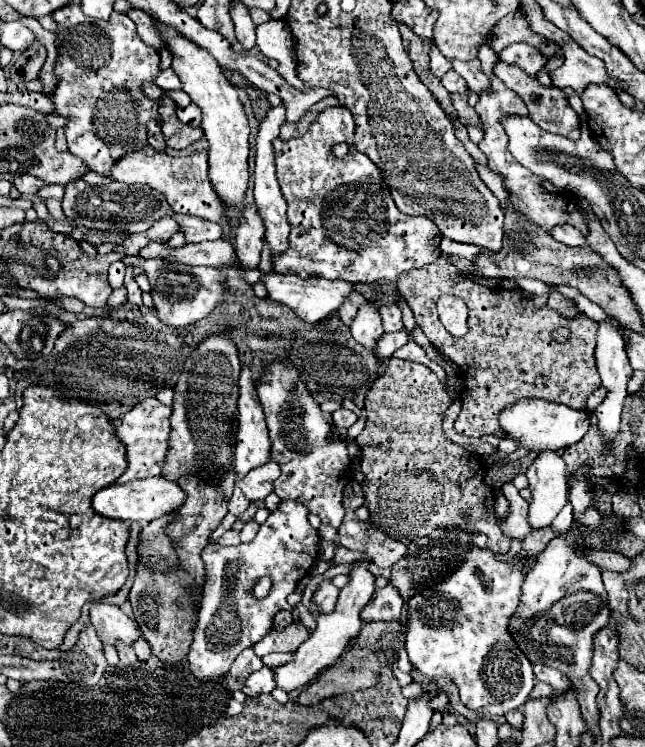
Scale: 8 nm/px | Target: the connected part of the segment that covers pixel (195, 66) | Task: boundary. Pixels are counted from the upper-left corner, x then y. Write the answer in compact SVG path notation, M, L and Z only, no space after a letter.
M158 24L168 50L172 50L174 60L172 68L182 80L182 90L192 98L196 106L202 108L202 130L210 142L208 150L208 164L210 164L210 182L220 200L232 208L240 206L244 202L246 190L248 190L248 136L250 136L250 124L244 114L242 102L238 100L236 88L224 78L222 68L218 62L198 48L196 44L190 44L190 40L184 40L180 34L172 32L172 28L164 28Z

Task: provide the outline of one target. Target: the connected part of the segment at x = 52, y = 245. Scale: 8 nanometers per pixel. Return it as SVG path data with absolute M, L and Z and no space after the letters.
M162 218L158 220L150 230L142 232L142 234L132 234L130 238L126 238L126 242L117 245L116 249L112 251L112 254L96 255L96 258L90 258L86 256L78 242L66 234L56 234L56 232L50 232L48 226L42 222L42 220L36 220L36 222L24 222L24 228L20 232L20 238L22 242L28 242L28 244L36 244L38 242L44 242L42 248L46 252L52 252L52 256L56 256L60 262L64 262L64 270L58 274L58 276L46 276L46 274L38 274L32 266L24 266L20 262L14 262L10 260L10 276L14 278L14 282L22 288L30 288L38 294L38 288L42 292L42 296L50 298L50 296L67 296L75 297L85 303L87 306L100 308L100 310L106 310L106 312L112 312L114 308L108 306L108 298L112 294L112 288L108 284L108 266L112 262L122 260L124 254L138 254L140 248L144 248L150 240L170 240L170 236L178 230L178 224L172 220L172 218Z

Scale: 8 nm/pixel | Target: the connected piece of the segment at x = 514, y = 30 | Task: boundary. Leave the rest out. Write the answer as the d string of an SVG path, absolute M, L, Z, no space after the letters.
M516 10L514 14L504 16L500 20L500 24L494 26L494 30L490 34L490 42L492 42L492 46L494 46L496 52L502 52L512 42L526 42L526 44L538 48L546 58L552 58L552 56L562 58L564 56L560 44L548 42L544 36L532 32L530 24L526 22L524 14L520 14L520 10Z

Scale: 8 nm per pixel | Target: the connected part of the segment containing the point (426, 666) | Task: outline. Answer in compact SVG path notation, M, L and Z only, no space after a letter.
M470 548L466 558L458 564L458 568L448 574L444 580L436 582L434 586L422 588L418 594L414 594L408 604L408 624L406 624L406 652L414 668L426 676L426 678L448 678L452 680L458 690L462 702L476 710L484 718L502 716L508 710L520 708L532 688L534 688L534 672L530 660L520 652L516 640L512 638L508 630L508 622L512 618L512 612L516 612L522 596L522 584L526 574L530 572L532 564L536 560L526 558L514 558L514 564L506 562L504 556L492 552L490 548Z

